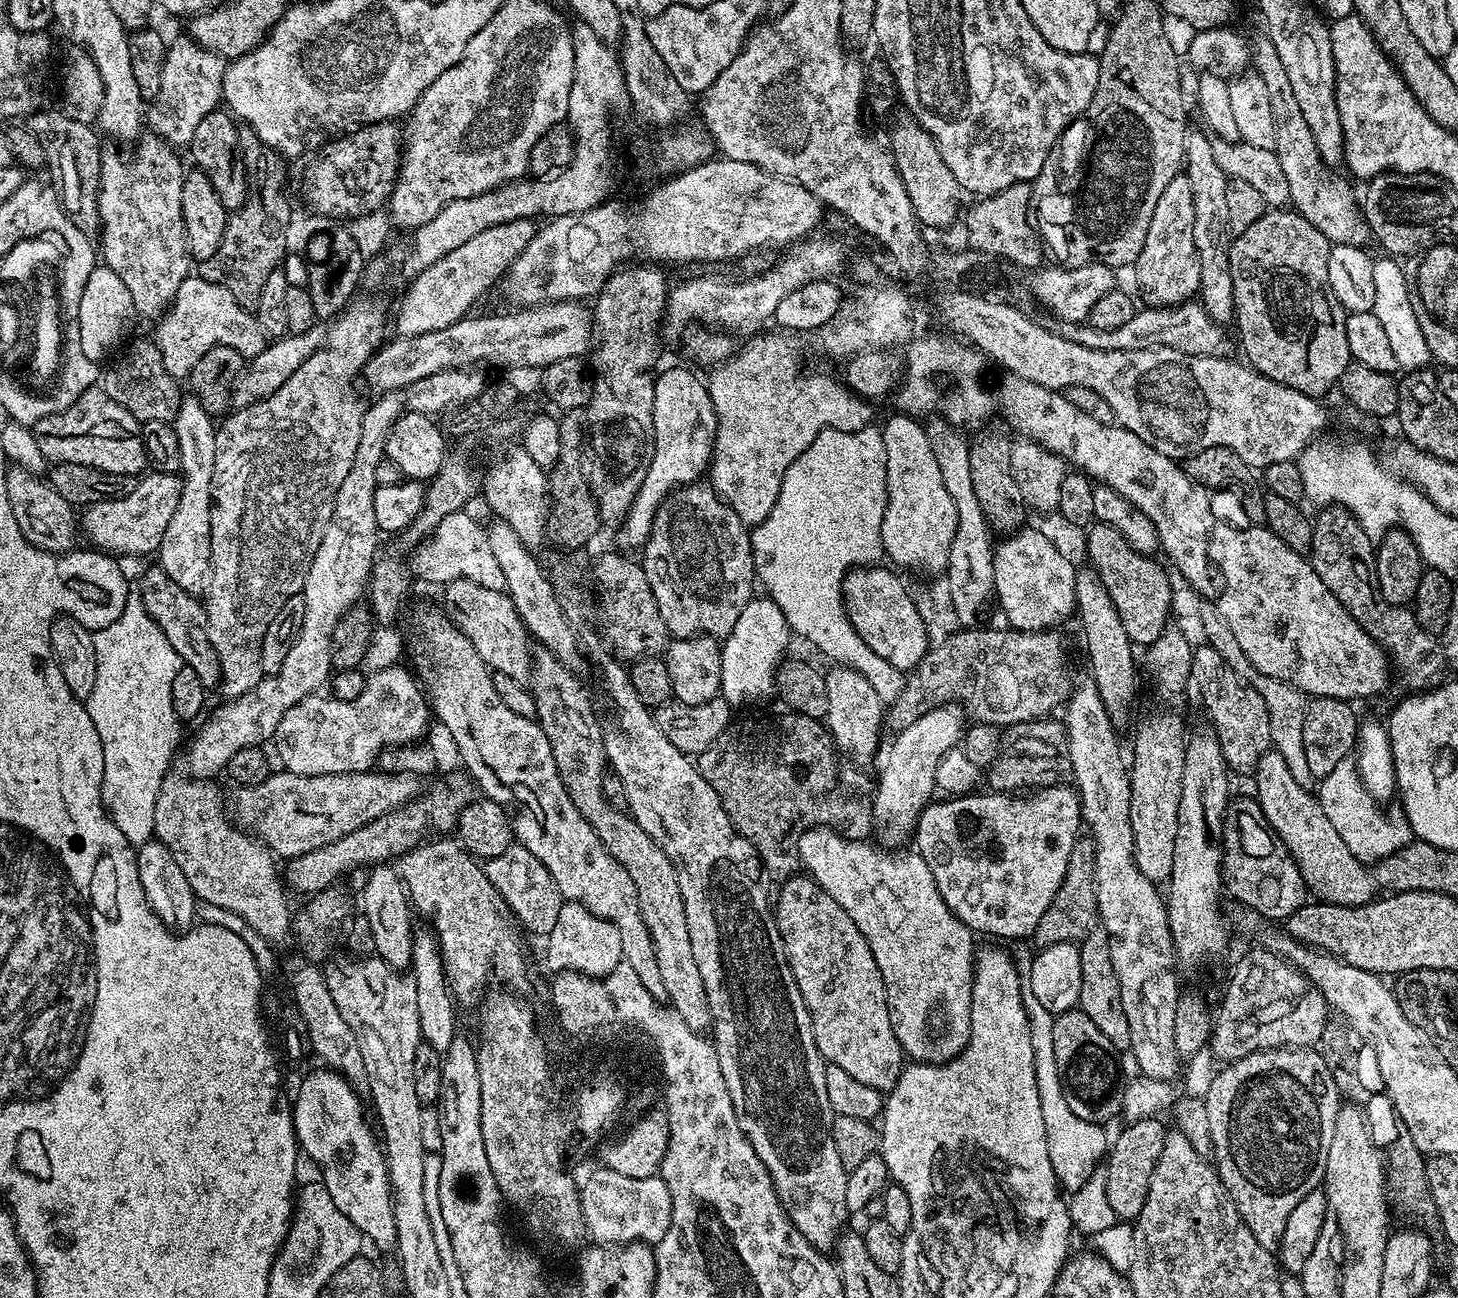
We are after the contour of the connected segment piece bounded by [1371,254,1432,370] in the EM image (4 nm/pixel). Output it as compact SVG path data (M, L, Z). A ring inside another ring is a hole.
M1387 254L1373 259L1374 270L1374 306L1373 314L1382 322L1386 330L1390 347L1394 350L1394 358L1398 358L1398 369L1415 370L1428 368L1432 360L1432 351L1426 344L1426 337L1419 325L1418 308L1414 303L1413 293L1410 291L1410 280L1404 277L1404 268L1399 259ZM1409 292L1409 293L1408 293ZM1413 304L1413 305L1412 305Z

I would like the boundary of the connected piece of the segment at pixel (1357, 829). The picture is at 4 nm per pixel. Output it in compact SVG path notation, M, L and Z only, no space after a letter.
M1345 758L1342 762L1338 762L1333 772L1326 779L1319 781L1318 794L1328 796L1328 800L1320 804L1330 804L1336 822L1334 826L1338 826L1338 838L1346 842L1350 854L1354 854L1359 860L1365 862L1381 860L1383 856L1394 854L1409 843L1410 829L1407 823L1399 819L1391 820L1376 809L1379 808L1377 801L1373 800L1372 795L1364 789L1355 759Z

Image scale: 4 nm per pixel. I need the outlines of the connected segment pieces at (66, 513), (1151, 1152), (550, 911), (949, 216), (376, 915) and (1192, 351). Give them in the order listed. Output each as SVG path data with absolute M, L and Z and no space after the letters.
M19 466L9 467L6 474L6 498L10 502L14 522L18 522L18 530L22 530L26 542L43 552L67 554L73 551L76 532L78 536L78 516L72 513L75 511L70 501L62 498L47 479Z
M1163 1119L1133 1120L1128 1129L1120 1137L1113 1139L1110 1151L1106 1156L1106 1171L1104 1172L1104 1193L1108 1199L1108 1208L1113 1217L1124 1222L1135 1221L1142 1206L1146 1202L1146 1194L1150 1186L1150 1178L1156 1169L1158 1154L1162 1154L1166 1127Z
M514 842L508 845L502 854L485 861L484 869L489 882L495 887L497 895L507 902L519 927L525 933L533 932L540 938L547 937L554 922L558 922L558 910L562 903L562 897L542 862L539 862L534 854L521 844Z
M901 114L892 124L892 162L902 178L902 184L909 195L910 205L919 223L925 229L948 228L961 215L960 196L962 189L958 178L950 174L950 166L942 158L934 138L912 116Z
M376 866L371 869L362 892L362 915L370 925L374 939L374 954L393 971L405 971L411 965L412 939L414 928L410 922L412 910L407 898L404 881L399 871L392 866Z
M1187 302L1184 304L1175 304L1173 308L1154 308L1151 306L1141 307L1135 312L1128 321L1122 322L1122 326L1114 326L1114 330L1098 330L1091 326L1080 326L1075 329L1074 338L1082 346L1090 346L1094 350L1146 350L1147 348L1169 348L1178 350L1182 354L1191 356L1218 356L1225 350L1224 348L1225 329L1216 324L1210 314L1198 302Z

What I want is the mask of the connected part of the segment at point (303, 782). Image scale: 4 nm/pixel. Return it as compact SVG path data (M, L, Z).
M277 770L266 778L266 782L258 782L258 786L237 787L236 793L232 796L232 804L230 800L230 812L235 823L251 833L265 848L271 850L277 857L291 858L306 854L310 850L318 850L322 846L330 846L338 842L338 838L382 818L382 814L393 812L395 808L415 800L422 792L420 784L422 780L419 776L393 774L383 770L317 776L303 776Z

